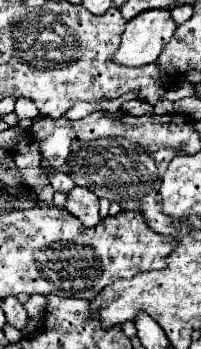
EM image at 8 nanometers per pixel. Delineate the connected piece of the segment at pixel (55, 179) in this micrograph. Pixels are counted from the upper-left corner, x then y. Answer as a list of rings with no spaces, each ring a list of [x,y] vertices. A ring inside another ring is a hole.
[[[50,171],[48,173],[48,179],[54,187],[54,191],[64,191],[64,193],[70,193],[74,189],[74,181],[66,175],[66,173],[60,173],[60,171]]]

